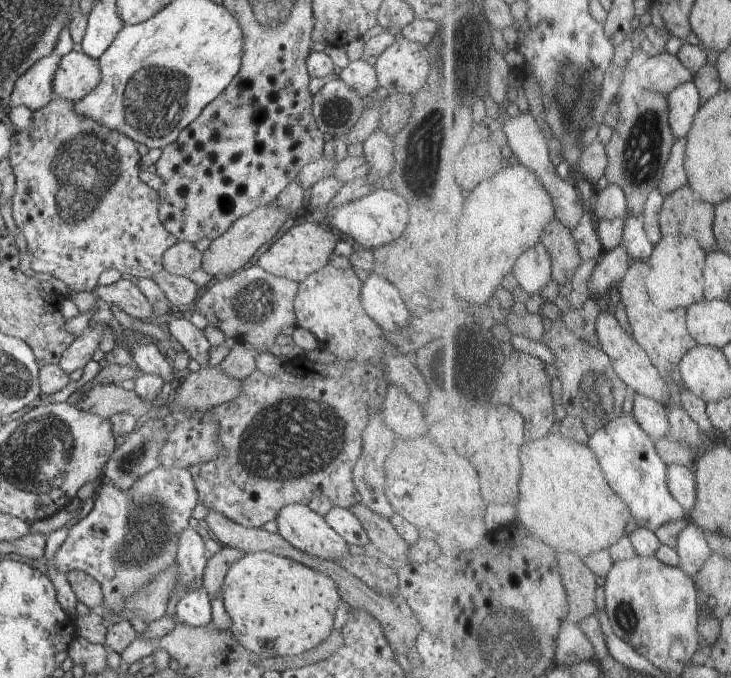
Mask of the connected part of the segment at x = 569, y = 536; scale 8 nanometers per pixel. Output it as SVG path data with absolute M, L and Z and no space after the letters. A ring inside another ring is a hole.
M563 433L550 434L542 440L524 446L524 500L520 506L519 522L531 533L554 546L559 552L574 552L582 557L612 549L622 538L640 528L639 520L628 502L616 493L608 481L599 455L585 443L566 437Z

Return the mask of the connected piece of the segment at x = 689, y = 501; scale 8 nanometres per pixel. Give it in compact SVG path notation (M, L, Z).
M672 465L669 480L672 493L689 512L694 511L699 502L699 477L695 467Z

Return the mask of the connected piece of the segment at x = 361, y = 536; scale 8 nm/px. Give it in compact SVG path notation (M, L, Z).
M334 506L323 518L347 544L363 546L370 542L357 517L350 509Z

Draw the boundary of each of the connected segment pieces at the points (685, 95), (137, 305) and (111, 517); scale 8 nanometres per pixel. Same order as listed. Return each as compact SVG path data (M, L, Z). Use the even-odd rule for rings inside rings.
M695 81L681 85L669 95L671 103L671 124L679 139L689 137L693 132L698 114L704 106L701 89Z
M121 279L110 286L100 286L98 284L92 292L95 297L100 297L108 305L115 304L120 310L137 319L146 320L154 314L151 303L138 289L134 280Z
M163 465L152 468L129 492L123 492L106 480L100 487L94 508L86 518L70 526L67 538L54 554L53 562L64 576L71 571L83 571L100 584L104 599L99 611L104 614L106 624L110 625L122 620L119 614L128 597L143 592L149 587L154 575L177 562L179 534L189 526L192 511L199 504L199 499L194 480L187 469L167 468Z

